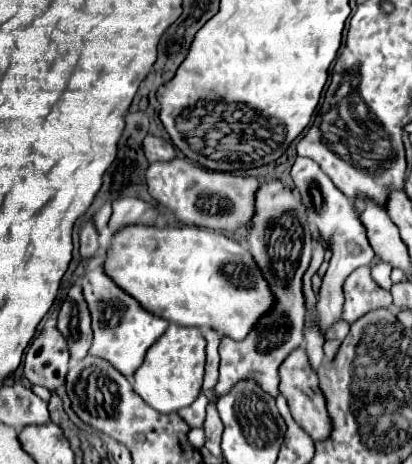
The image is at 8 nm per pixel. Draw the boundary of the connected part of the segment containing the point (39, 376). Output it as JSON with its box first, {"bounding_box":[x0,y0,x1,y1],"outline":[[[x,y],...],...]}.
{"bounding_box":[25,328,69,392],"outline":[[[43,328],[25,354],[25,378],[55,392],[69,370],[67,340],[57,328]]]}

